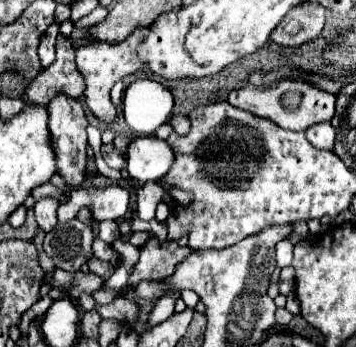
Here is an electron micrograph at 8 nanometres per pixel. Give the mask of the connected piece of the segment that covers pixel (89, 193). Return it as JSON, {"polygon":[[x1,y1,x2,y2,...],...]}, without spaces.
{"polygon":[[112,185,106,189,96,189,96,187,78,187,70,189,72,199,64,201,58,207,58,219,60,223,76,219,80,209,90,211,92,225,98,225,106,219,110,221,122,221,128,213,130,207,130,195,122,185]]}

